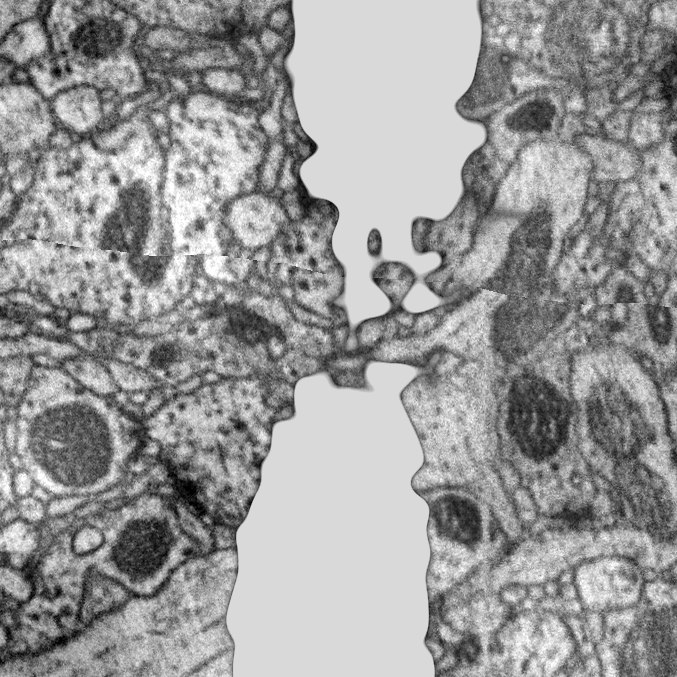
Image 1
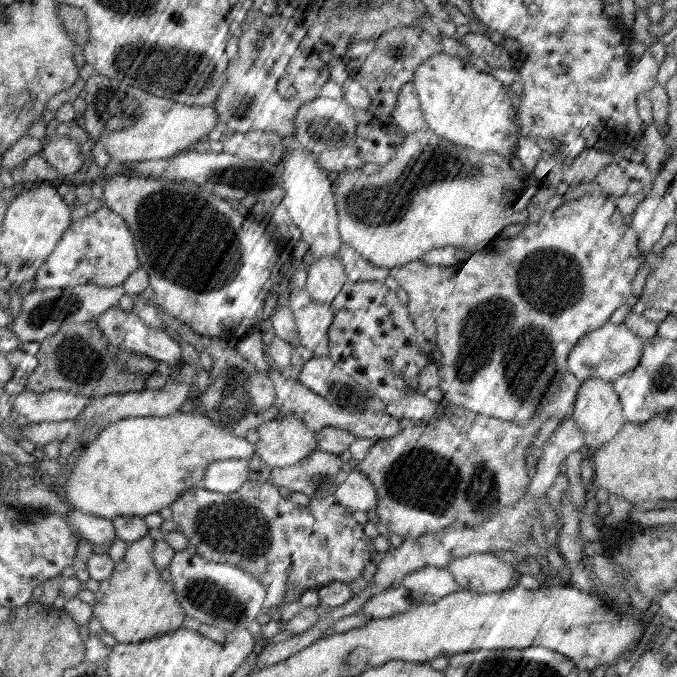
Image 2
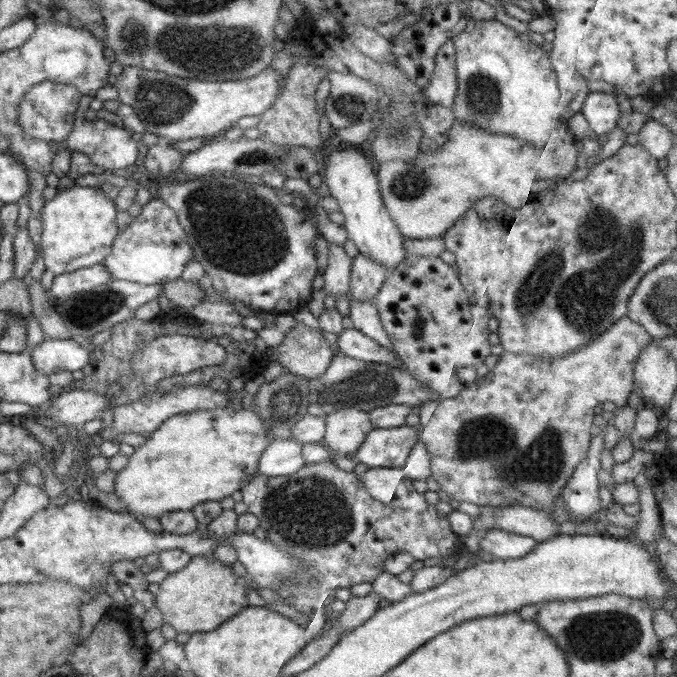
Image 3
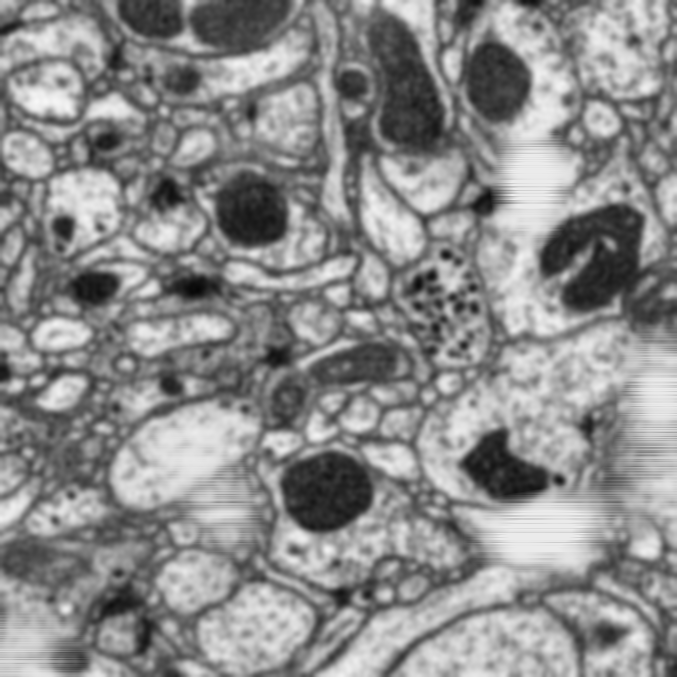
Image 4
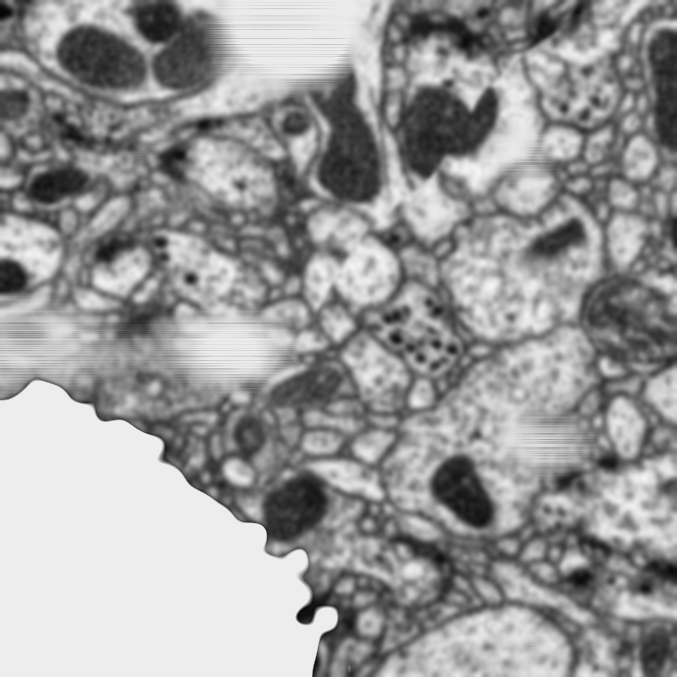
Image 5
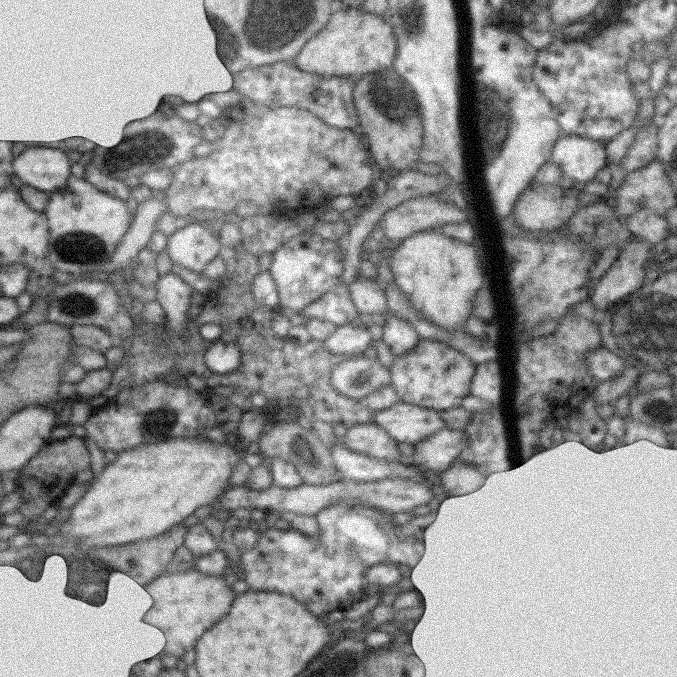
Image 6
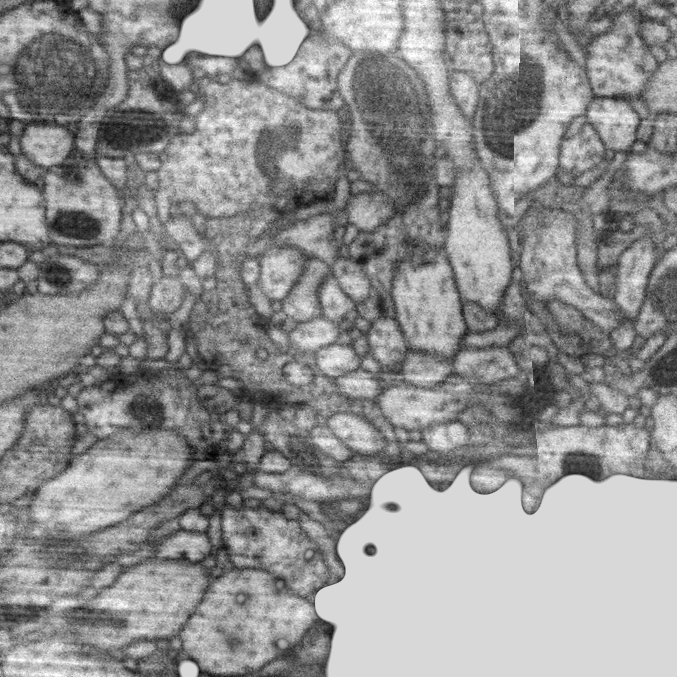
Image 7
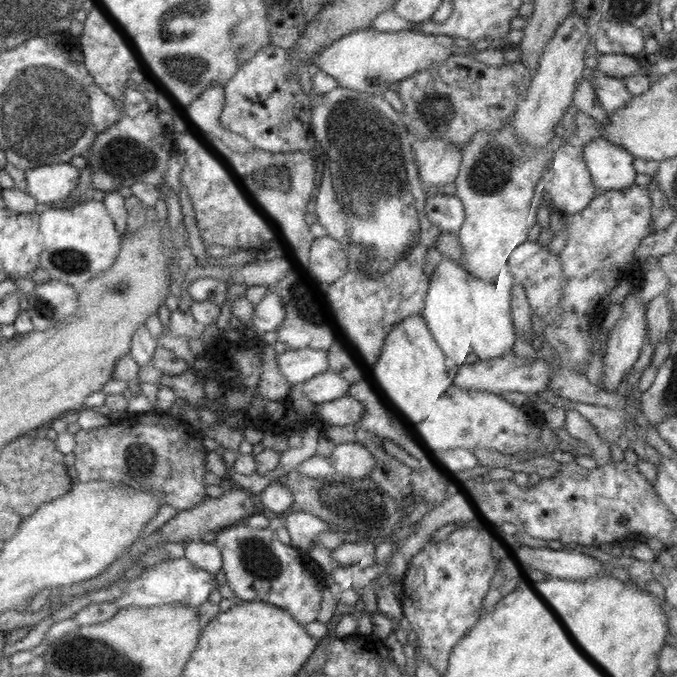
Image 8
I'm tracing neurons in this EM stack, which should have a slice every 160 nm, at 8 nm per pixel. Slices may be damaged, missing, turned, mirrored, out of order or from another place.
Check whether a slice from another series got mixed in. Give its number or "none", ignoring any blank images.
1

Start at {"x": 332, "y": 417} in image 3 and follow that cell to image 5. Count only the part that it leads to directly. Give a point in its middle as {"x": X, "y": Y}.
{"x": 322, "y": 442}

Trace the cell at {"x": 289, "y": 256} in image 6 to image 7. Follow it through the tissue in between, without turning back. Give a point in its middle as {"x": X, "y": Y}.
{"x": 281, "y": 267}

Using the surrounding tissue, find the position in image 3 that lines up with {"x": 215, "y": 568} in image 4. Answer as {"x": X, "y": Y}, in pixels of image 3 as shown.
{"x": 206, "y": 595}

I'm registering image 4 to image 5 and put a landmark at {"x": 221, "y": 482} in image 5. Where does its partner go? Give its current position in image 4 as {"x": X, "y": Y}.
{"x": 257, "y": 464}

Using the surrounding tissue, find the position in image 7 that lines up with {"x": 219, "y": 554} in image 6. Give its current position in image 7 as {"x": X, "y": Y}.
{"x": 208, "y": 531}

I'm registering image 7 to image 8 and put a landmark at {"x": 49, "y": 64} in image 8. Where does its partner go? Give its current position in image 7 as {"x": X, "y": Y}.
{"x": 53, "y": 33}

